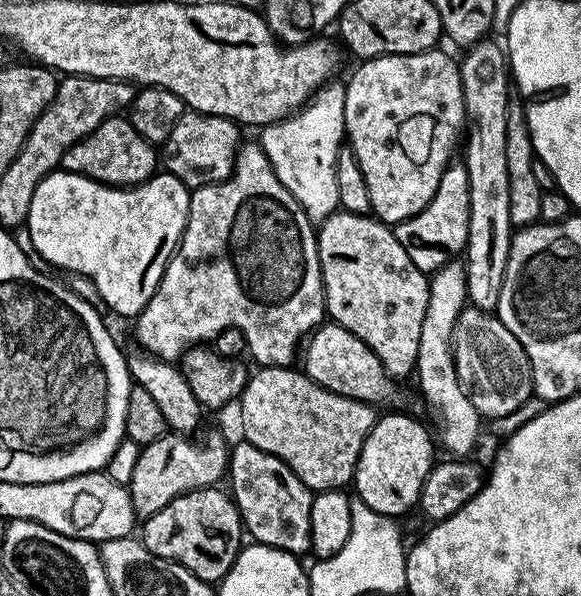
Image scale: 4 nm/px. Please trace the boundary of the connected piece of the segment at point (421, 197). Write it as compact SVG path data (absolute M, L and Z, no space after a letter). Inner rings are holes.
M441 49L369 58L360 61L355 75L346 79L345 138L357 156L357 164L361 164L365 184L369 184L374 217L381 222L398 224L421 212L425 204L433 200L437 184L441 184L441 176L456 157L467 125L465 96L461 88L459 62Z

